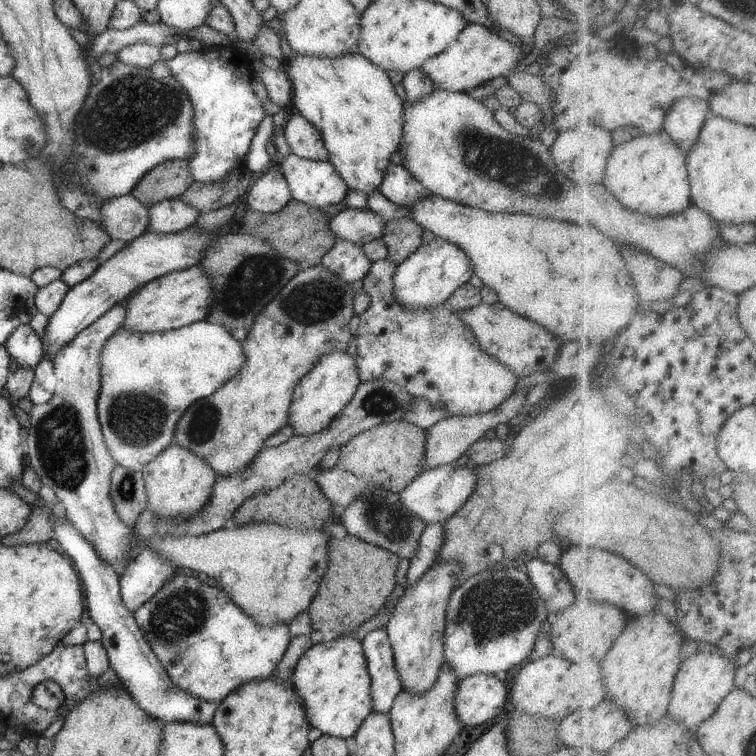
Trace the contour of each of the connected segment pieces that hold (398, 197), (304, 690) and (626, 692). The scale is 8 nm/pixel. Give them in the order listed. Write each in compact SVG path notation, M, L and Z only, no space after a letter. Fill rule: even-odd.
M394 165L388 166L378 190L398 206L412 207L416 200L424 200L426 196L431 196L418 180L407 176Z
M352 633L310 646L296 663L290 684L304 704L308 722L328 736L350 741L374 710L362 641Z
M654 610L632 620L624 636L604 660L604 679L608 680L610 698L622 708L628 708L628 716L632 716L638 726L659 723L669 714L675 684L684 661L684 637L680 634L680 628L679 624L672 624L664 612Z

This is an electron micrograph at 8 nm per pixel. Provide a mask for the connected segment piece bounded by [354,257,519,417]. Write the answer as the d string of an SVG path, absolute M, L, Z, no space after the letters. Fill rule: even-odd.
M386 257L373 262L368 274L362 279L363 290L371 300L368 309L358 316L360 323L354 331L357 348L355 361L361 382L388 380L398 384L410 396L424 398L434 406L448 410L452 417L487 413L508 400L518 388L519 379L515 373L488 356L476 342L470 328L460 320L456 312L448 310L444 303L434 308L402 308L394 296L394 272L396 264Z

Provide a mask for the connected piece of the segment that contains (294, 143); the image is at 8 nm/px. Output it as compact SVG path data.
M290 111L283 129L291 153L316 161L328 161L328 149L320 130L298 112Z

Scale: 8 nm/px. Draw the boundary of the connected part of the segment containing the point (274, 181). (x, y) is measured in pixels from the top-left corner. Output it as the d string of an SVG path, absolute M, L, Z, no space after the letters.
M278 161L262 175L255 177L244 198L246 206L262 214L274 214L292 200L288 182L278 166Z

